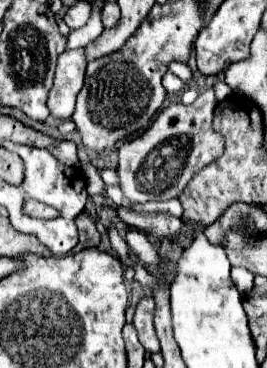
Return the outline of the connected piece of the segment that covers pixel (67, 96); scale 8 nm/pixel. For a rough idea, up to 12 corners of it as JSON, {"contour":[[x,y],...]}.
{"contour":[[84,49],[58,57],[48,93],[52,117],[70,119],[84,85]]}

